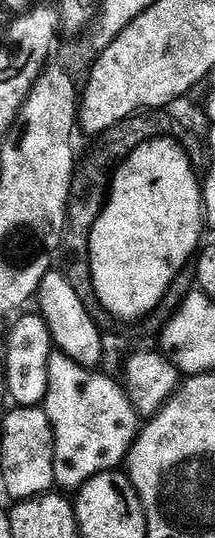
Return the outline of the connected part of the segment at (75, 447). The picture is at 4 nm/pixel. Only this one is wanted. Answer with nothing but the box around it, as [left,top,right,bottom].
[43,352,139,491]

